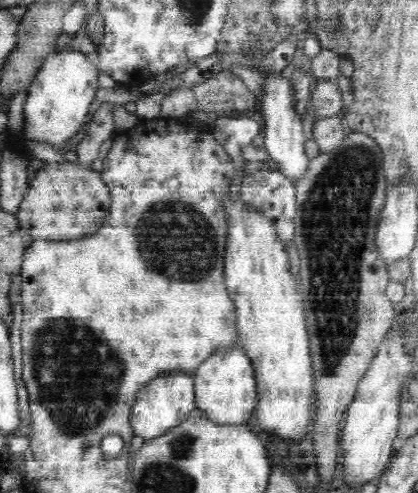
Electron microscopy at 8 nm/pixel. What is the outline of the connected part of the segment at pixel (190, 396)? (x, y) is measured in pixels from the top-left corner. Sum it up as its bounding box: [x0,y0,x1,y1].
[130,371,196,440]

